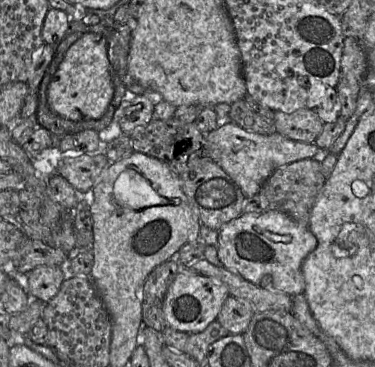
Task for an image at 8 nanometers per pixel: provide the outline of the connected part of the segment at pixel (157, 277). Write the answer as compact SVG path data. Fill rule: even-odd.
M173 258L158 265L148 275L141 290L142 321L145 327L159 333L167 327L163 304L169 286L180 270L178 259Z

